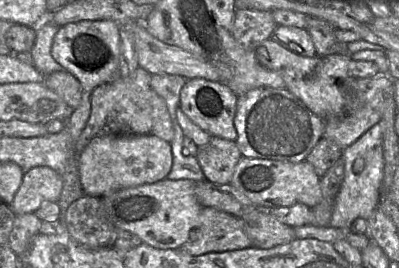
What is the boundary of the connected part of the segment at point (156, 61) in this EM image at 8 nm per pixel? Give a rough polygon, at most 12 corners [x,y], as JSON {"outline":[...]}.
{"outline":[[134,24],[139,67],[220,82],[218,71]]}

